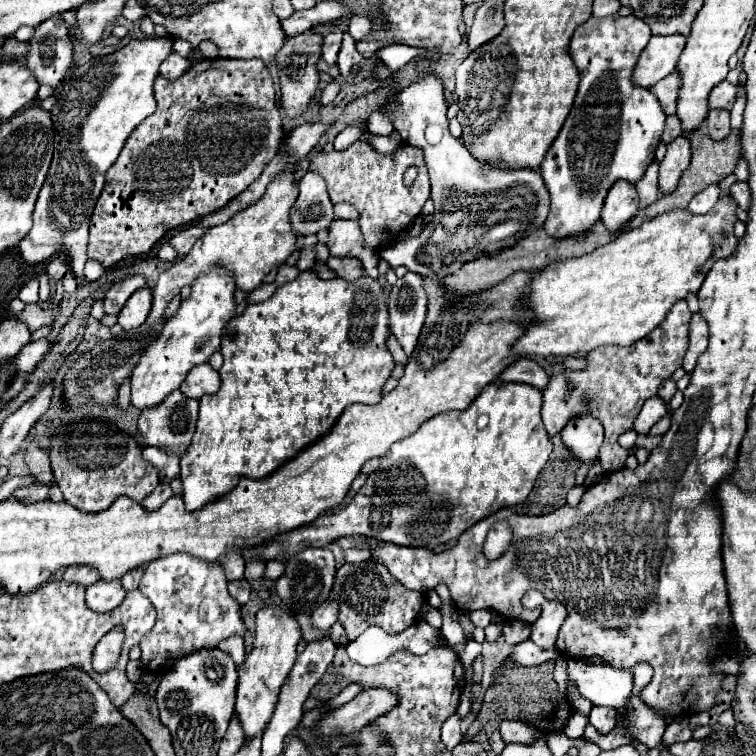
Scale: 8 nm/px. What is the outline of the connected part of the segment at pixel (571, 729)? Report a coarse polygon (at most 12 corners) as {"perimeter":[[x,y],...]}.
{"perimeter":[[574,712],[562,732],[568,738],[582,738],[586,718]]}

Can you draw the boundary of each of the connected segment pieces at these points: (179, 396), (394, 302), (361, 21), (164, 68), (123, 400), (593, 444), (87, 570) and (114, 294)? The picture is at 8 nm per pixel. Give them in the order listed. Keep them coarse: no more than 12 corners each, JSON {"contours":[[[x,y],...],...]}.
{"contours":[[[176,390],[140,414],[142,444],[180,458],[198,400]],[[416,272],[398,278],[388,306],[392,334],[410,356],[428,296]],[[354,16],[348,32],[356,42],[372,30],[372,22],[366,16]],[[174,52],[160,66],[166,80],[181,77],[191,64]],[[130,380],[122,384],[118,408],[126,411],[130,406]],[[584,414],[560,438],[578,464],[598,460],[604,430]],[[70,566],[64,570],[68,584],[90,586],[100,580],[92,566]],[[144,276],[114,284],[104,296],[106,314],[118,314],[136,288],[148,286]]]}

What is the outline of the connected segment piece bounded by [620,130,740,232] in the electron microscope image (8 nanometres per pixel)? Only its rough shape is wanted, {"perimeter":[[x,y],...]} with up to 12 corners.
{"perimeter":[[690,132],[692,162],[676,190],[638,210],[620,232],[668,210],[732,174],[740,134],[722,142]]}

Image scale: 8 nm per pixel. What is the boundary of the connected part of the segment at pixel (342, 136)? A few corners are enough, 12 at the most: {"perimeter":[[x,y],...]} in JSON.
{"perimeter":[[366,124],[348,126],[336,136],[334,150],[342,152],[360,138]]}

